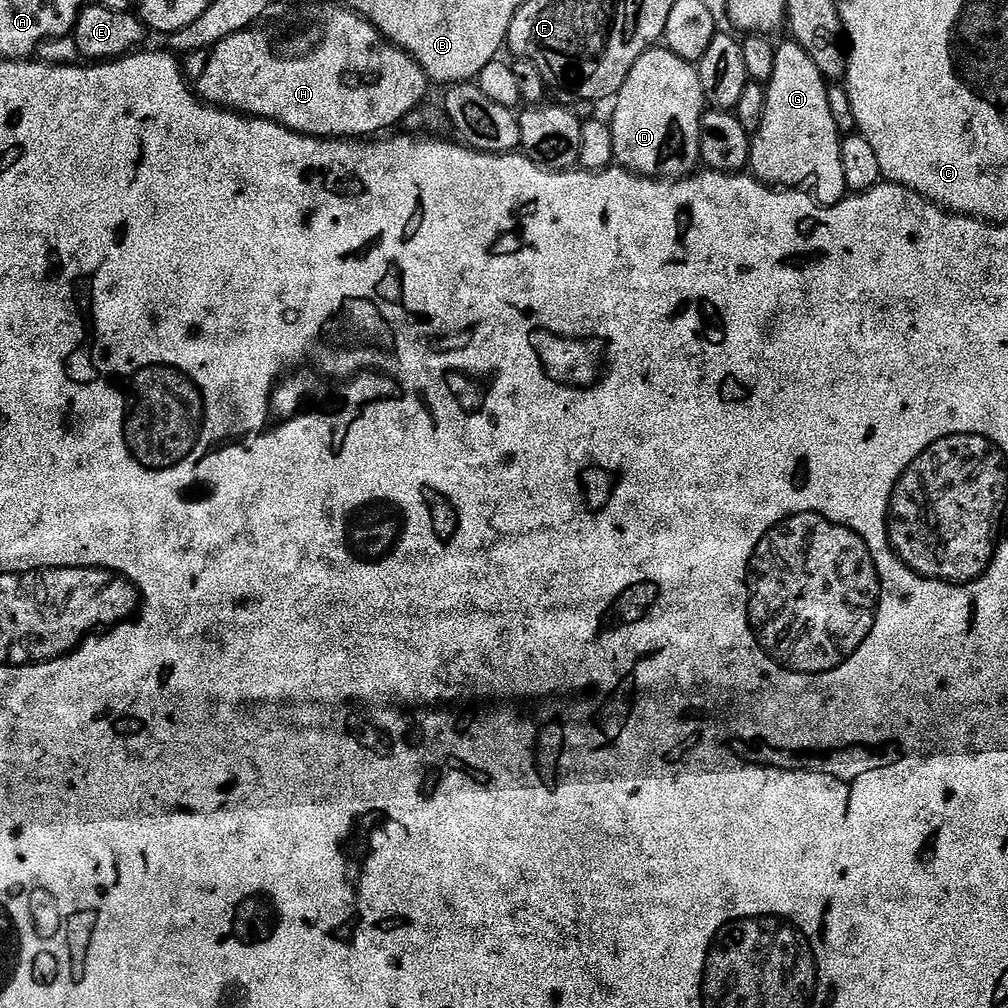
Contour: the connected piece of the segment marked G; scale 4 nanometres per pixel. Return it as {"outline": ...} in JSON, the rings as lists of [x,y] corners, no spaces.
{"outline":[[[781,43],[776,50],[774,74],[766,85],[766,114],[762,118],[762,126],[758,126],[758,130],[752,136],[750,172],[766,185],[783,186],[788,190],[800,190],[808,186],[804,184],[813,184],[816,187],[816,203],[831,206],[843,200],[846,195],[840,153],[842,133],[838,126],[834,126],[834,114],[830,114],[829,85],[823,74],[818,70],[818,66],[814,66],[810,54],[806,54],[806,50],[802,50],[800,44],[787,43]]]}

